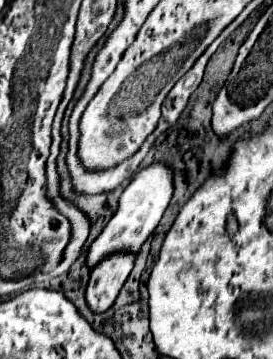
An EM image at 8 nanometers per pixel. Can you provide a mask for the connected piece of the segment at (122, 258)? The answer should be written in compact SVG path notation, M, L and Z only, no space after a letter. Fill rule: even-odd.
M125 252L109 256L107 260L103 260L103 264L91 270L89 284L85 288L85 302L91 312L107 312L113 306L121 286L133 270L133 262L135 256Z

